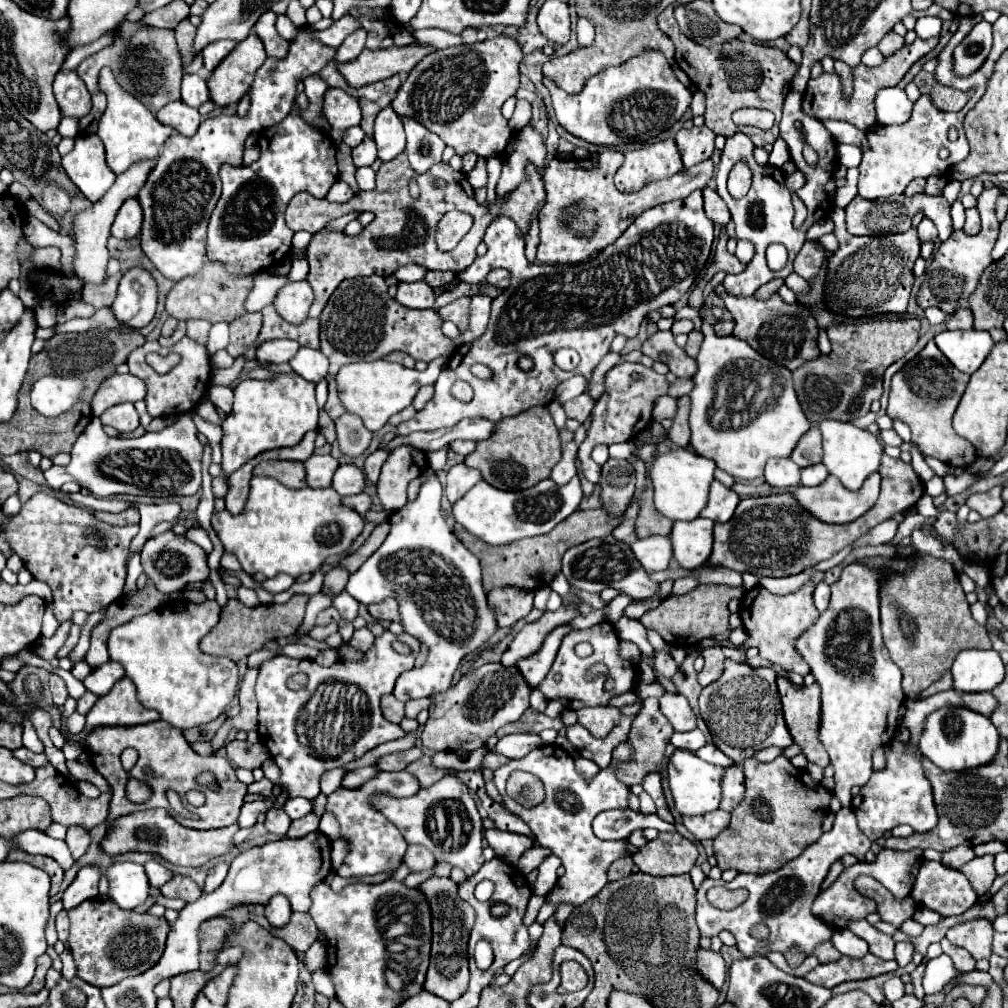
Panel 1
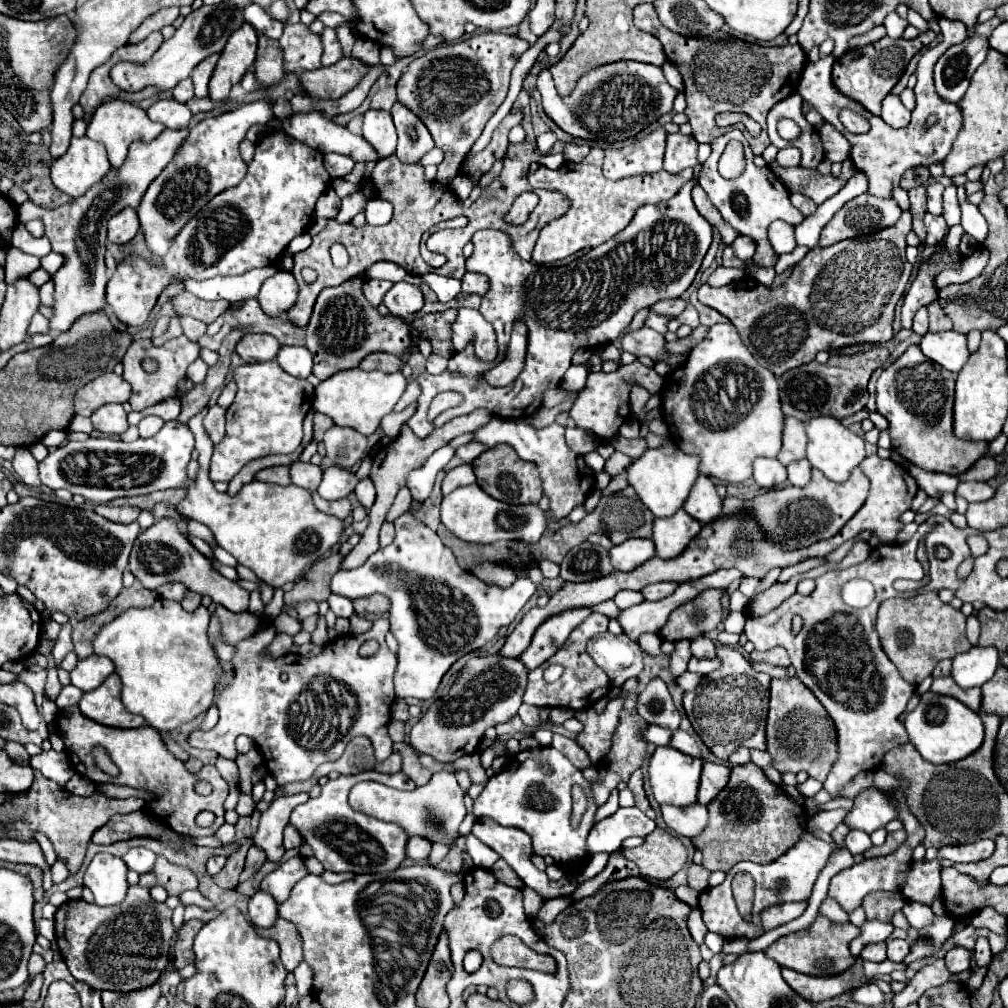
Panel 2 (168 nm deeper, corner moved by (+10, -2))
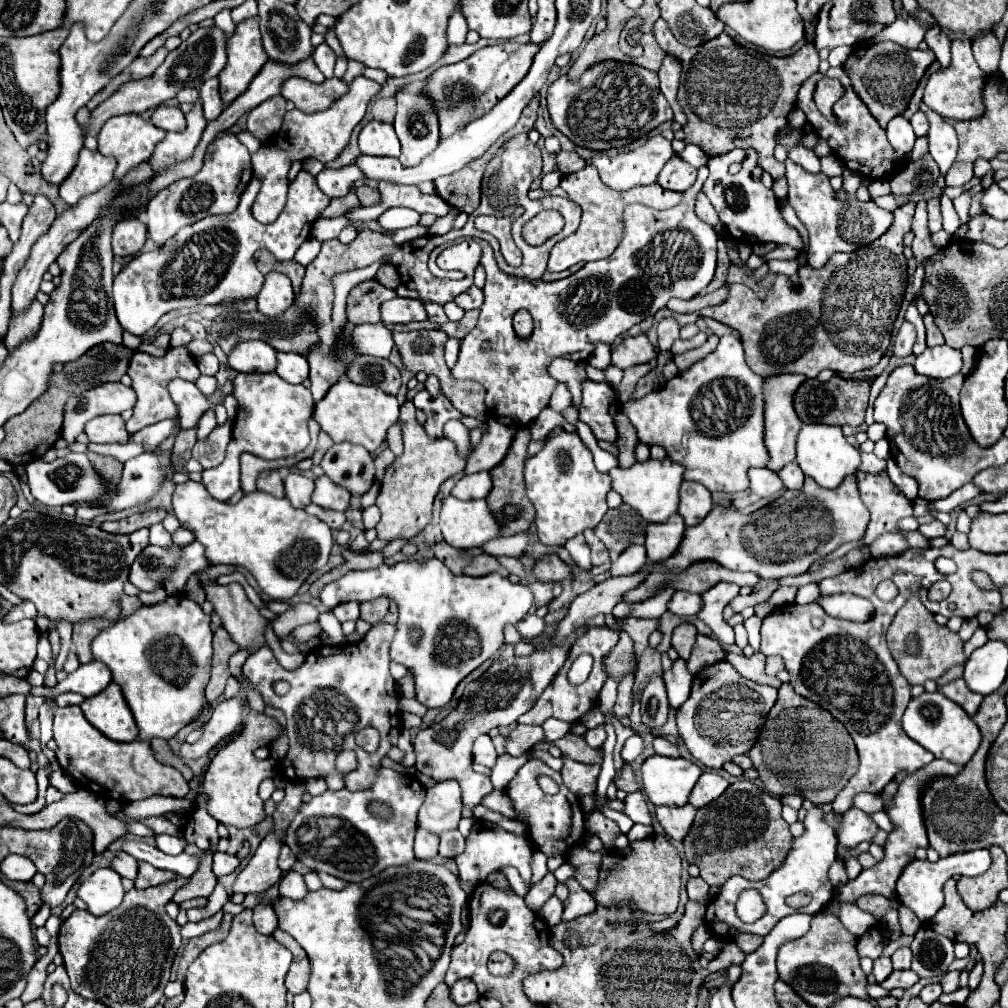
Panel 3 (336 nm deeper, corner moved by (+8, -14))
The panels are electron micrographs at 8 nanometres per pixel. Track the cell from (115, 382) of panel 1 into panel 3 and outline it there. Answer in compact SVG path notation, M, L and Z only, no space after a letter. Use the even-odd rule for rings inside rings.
M105 382L89 388L81 396L71 396L71 400L65 404L61 436L69 442L75 442L77 434L83 432L91 418L103 414L121 414L123 410L133 408L135 400L135 390L131 386L123 386L121 382Z

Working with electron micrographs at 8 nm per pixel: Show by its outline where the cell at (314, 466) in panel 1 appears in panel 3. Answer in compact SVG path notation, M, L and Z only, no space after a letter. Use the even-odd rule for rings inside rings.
M291 472L285 478L285 496L295 508L305 508L311 502L311 494L315 490L315 482L305 478L301 472Z

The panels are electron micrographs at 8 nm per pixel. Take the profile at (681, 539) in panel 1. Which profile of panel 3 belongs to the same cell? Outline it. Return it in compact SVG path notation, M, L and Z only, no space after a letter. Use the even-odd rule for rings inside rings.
M679 514L663 524L649 524L645 532L645 548L649 562L663 562L675 554L685 534L685 522Z

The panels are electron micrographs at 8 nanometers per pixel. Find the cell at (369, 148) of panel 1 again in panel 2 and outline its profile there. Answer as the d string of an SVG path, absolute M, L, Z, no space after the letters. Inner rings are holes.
M325 154L325 168L329 170L331 178L343 178L353 170L355 162L349 160L349 156L341 154Z

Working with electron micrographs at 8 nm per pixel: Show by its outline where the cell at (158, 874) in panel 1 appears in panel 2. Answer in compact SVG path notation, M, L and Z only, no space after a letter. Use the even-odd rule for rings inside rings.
M131 848L125 856L123 862L129 866L129 870L135 870L137 874L147 874L153 870L155 864L155 854L151 850L145 848Z

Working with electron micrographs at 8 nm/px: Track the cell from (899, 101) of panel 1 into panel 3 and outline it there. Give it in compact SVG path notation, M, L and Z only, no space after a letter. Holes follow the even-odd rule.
M895 116L889 122L889 126L887 126L887 138L889 138L889 144L893 148L895 160L907 160L907 156L911 154L911 148L915 144L915 140L917 140L917 136L913 132L913 126L903 116Z

